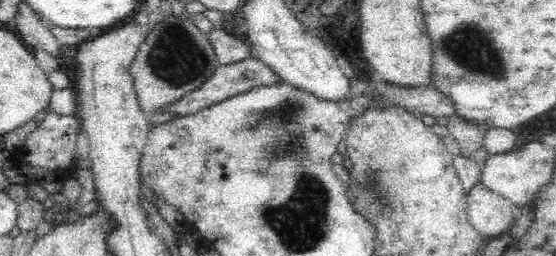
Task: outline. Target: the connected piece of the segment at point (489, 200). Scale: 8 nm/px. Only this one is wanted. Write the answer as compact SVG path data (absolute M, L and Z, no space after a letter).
M482 183L472 188L466 198L466 214L470 224L484 237L498 237L515 221L510 202Z

